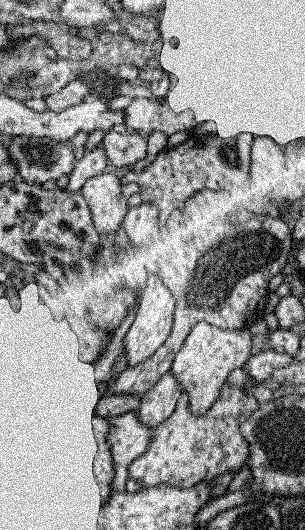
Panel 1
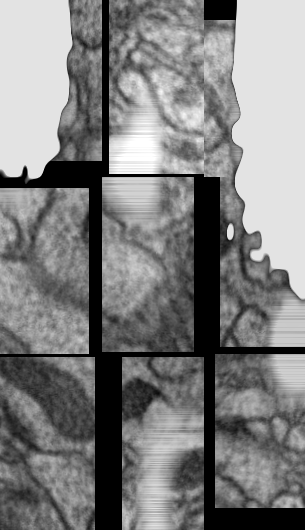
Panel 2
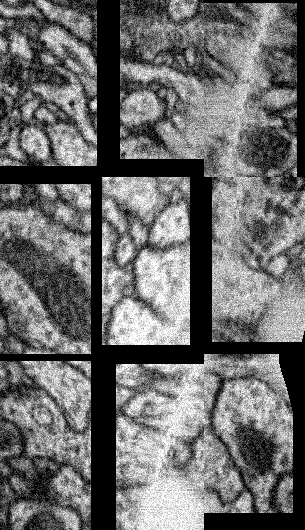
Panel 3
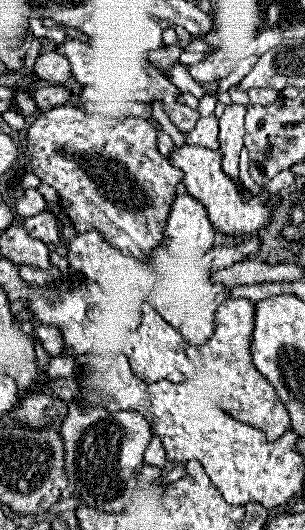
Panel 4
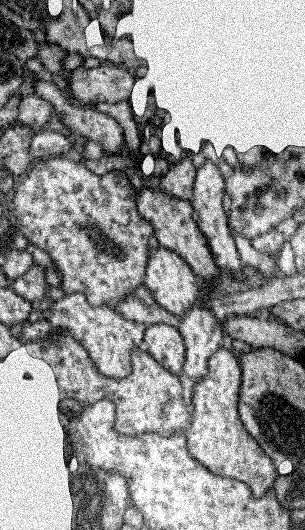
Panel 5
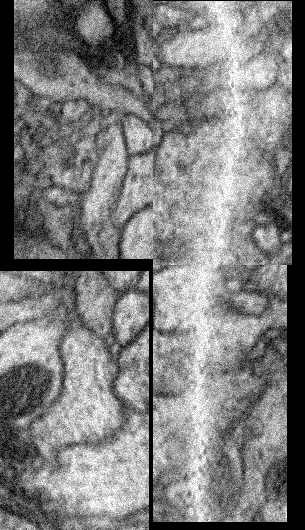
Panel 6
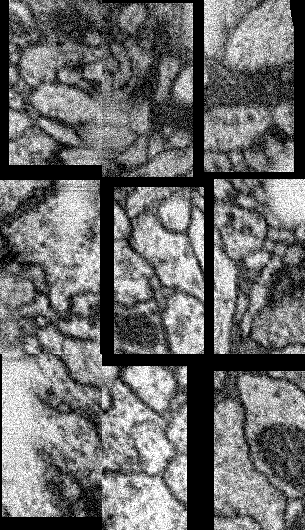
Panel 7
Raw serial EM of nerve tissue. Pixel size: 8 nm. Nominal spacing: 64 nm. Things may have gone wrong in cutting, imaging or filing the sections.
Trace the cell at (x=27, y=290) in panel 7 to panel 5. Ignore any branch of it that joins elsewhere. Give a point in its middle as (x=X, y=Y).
(x=32, y=287)

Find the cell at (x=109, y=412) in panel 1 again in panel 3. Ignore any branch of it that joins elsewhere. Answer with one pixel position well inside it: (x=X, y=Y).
(x=228, y=367)

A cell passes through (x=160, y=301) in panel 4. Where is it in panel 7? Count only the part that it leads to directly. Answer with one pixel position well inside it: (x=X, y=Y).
(x=152, y=383)

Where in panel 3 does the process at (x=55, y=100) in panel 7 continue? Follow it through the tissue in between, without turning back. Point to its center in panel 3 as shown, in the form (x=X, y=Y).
(x=139, y=108)

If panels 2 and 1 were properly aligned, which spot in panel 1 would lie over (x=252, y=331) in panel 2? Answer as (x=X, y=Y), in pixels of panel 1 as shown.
(x=158, y=403)

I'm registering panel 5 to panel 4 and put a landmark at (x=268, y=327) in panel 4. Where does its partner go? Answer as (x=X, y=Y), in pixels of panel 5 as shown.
(x=255, y=382)

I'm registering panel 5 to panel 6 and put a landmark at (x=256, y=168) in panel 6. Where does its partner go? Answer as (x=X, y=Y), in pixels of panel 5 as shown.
(x=29, y=196)

